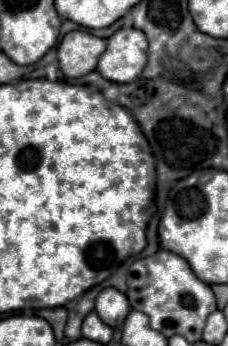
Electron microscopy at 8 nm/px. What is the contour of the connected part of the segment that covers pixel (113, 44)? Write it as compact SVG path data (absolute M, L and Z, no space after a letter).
M121 28L107 40L107 50L99 58L97 72L111 82L125 84L125 82L133 82L143 72L145 64L147 64L147 38L145 38L145 34L137 28Z

